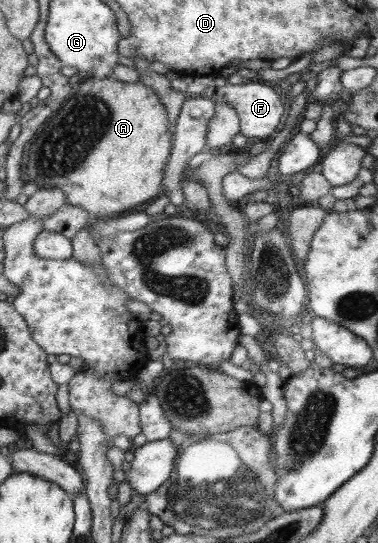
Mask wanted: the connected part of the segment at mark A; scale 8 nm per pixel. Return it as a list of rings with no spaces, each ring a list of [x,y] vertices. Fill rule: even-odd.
[[[115,77],[82,80],[64,104],[41,127],[29,144],[25,184],[35,182],[39,189],[57,187],[65,194],[66,206],[79,206],[96,220],[119,218],[141,204],[157,200],[163,192],[164,166],[172,151],[173,129],[160,96],[140,81],[127,83]]]

